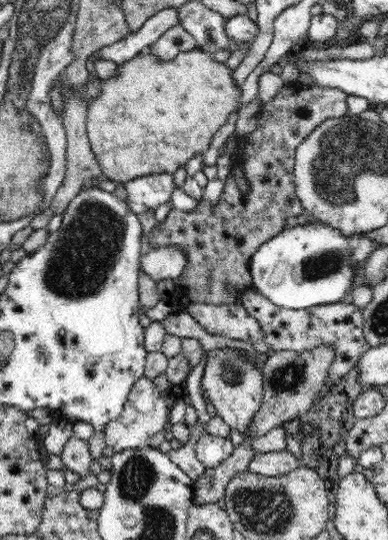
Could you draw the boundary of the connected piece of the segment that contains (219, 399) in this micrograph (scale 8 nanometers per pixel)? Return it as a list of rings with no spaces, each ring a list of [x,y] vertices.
[[[233,347],[213,349],[207,353],[201,391],[217,409],[217,415],[227,425],[231,425],[231,429],[237,429],[247,437],[255,413],[263,407],[263,371],[261,367],[255,367],[253,363],[243,359],[237,351],[233,351]]]

